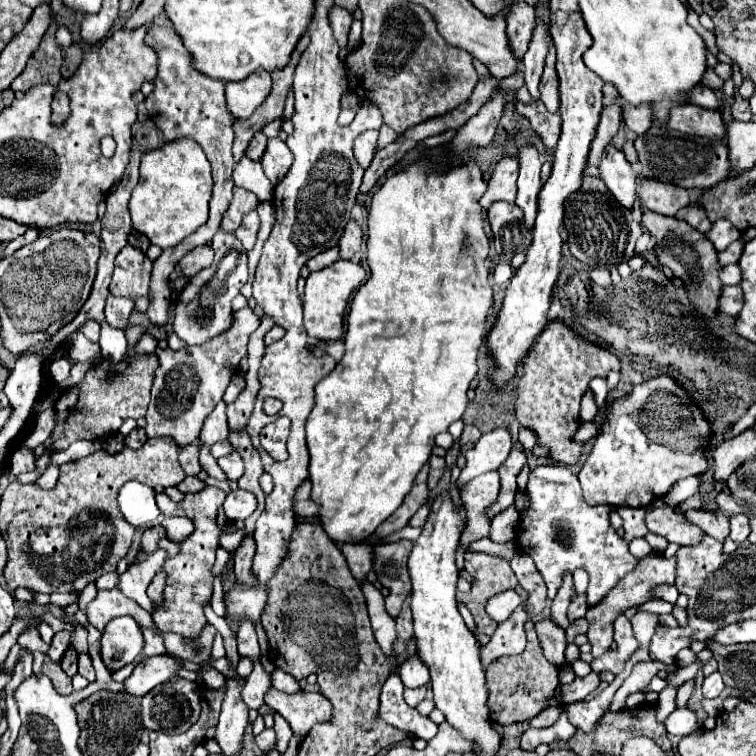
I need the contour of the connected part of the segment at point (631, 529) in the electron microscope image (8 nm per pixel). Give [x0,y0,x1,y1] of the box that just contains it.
[618,506,646,542]

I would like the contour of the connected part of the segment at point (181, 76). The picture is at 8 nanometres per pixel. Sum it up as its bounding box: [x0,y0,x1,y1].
[144,26,234,324]

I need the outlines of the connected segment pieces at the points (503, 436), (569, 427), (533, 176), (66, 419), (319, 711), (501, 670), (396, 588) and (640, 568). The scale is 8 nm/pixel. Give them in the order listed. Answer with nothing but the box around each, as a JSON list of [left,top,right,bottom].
[[456,428,512,488],[516,320,620,464],[516,144,542,228],[44,326,160,450],[266,690,332,736],[486,622,560,726],[372,540,412,618],[586,554,676,658]]

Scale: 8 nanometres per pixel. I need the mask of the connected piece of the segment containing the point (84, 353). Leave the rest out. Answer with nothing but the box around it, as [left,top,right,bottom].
[68,334,100,362]

